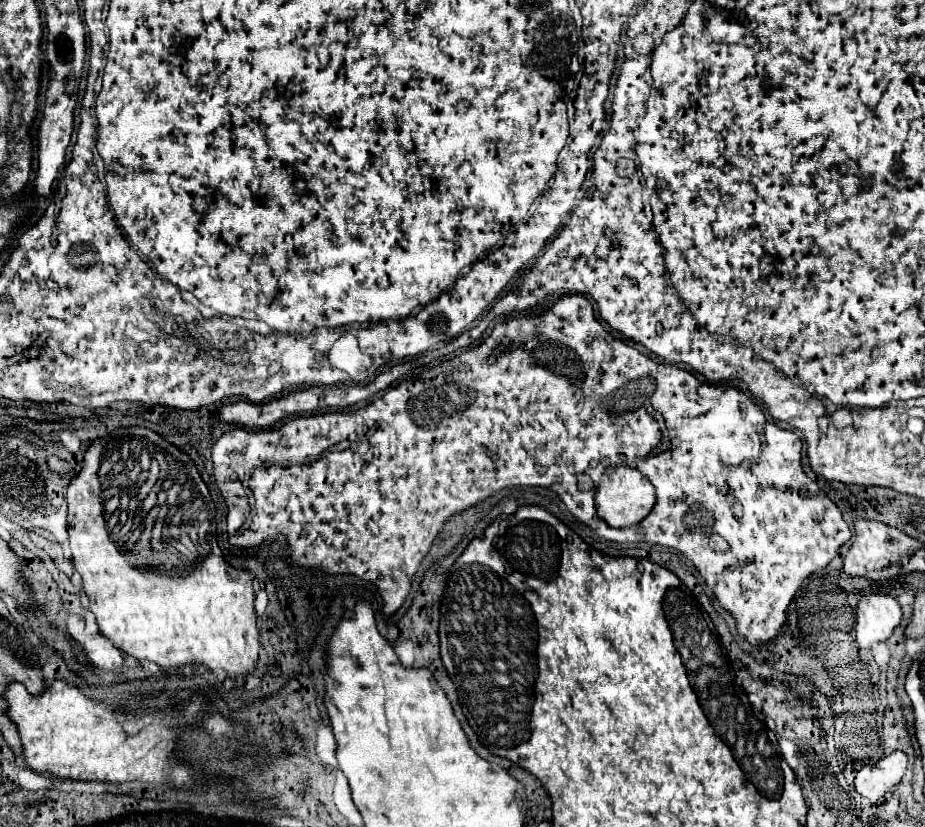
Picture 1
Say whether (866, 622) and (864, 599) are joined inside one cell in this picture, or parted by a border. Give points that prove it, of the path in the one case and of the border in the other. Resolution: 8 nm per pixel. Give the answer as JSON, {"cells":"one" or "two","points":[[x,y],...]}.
{"cells":"one","points":[[868,611]]}

